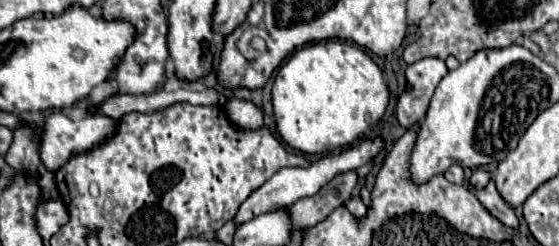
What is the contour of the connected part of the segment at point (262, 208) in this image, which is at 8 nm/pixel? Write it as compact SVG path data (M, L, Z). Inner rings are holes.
M376 138L376 140L362 140L358 142L358 146L354 148L348 148L340 154L334 154L334 156L326 156L322 160L316 160L314 164L310 164L308 168L282 168L280 172L276 172L270 180L266 180L266 184L262 184L262 188L256 188L244 202L242 202L242 208L238 208L236 216L234 216L234 224L244 224L260 214L266 214L266 212L274 212L278 208L286 208L290 204L294 204L296 200L304 198L304 196L314 196L324 184L328 184L336 174L342 174L342 172L348 172L348 170L358 170L360 166L368 164L382 148L384 140L382 138Z

